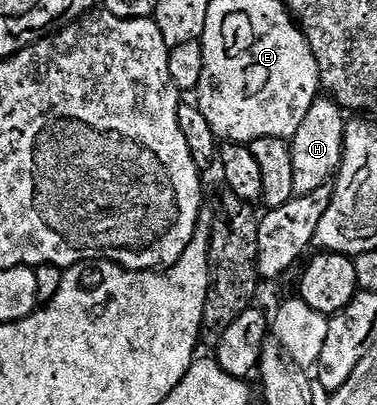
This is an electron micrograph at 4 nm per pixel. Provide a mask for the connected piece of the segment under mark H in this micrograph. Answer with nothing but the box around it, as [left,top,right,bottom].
[289,96,346,195]

